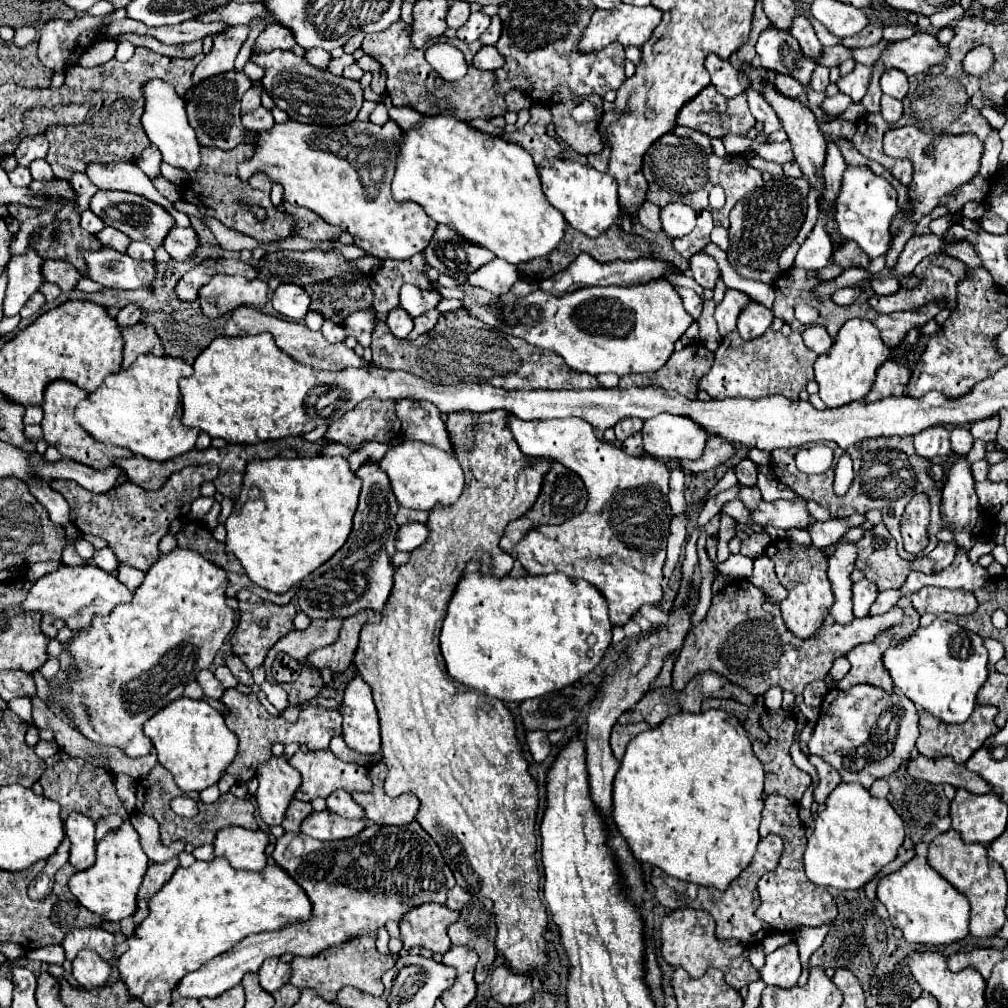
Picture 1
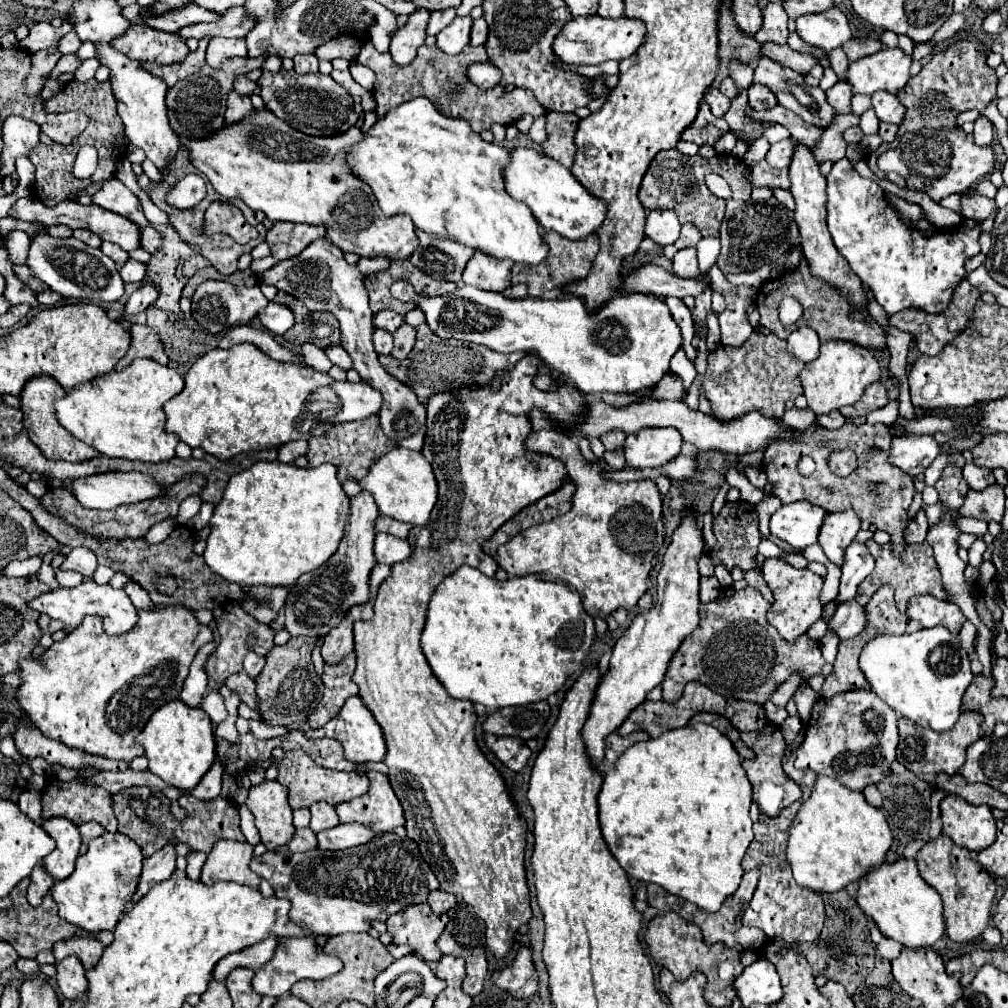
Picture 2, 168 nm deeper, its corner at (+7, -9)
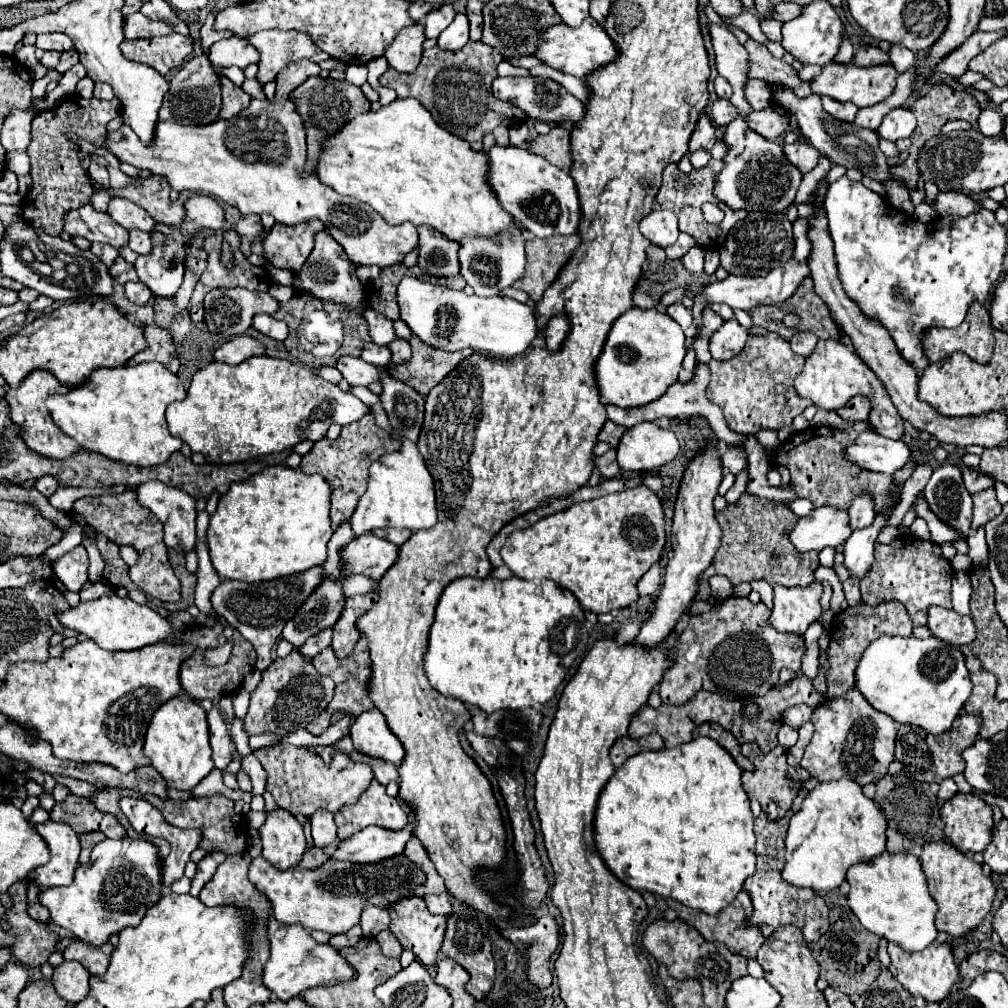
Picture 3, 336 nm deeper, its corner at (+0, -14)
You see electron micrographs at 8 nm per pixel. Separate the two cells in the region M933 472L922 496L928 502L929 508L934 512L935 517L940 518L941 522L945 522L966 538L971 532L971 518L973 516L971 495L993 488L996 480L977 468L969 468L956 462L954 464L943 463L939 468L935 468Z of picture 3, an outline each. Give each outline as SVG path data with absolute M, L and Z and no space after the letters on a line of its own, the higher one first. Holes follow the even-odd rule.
M943 463L933 472L922 496L935 517L966 538L971 532L973 501L964 485L960 464Z
M960 464L960 467L964 485L966 485L971 495L988 490L988 488L993 488L996 483L994 477L984 474L984 472L981 472L981 470L977 468L969 468L963 464Z

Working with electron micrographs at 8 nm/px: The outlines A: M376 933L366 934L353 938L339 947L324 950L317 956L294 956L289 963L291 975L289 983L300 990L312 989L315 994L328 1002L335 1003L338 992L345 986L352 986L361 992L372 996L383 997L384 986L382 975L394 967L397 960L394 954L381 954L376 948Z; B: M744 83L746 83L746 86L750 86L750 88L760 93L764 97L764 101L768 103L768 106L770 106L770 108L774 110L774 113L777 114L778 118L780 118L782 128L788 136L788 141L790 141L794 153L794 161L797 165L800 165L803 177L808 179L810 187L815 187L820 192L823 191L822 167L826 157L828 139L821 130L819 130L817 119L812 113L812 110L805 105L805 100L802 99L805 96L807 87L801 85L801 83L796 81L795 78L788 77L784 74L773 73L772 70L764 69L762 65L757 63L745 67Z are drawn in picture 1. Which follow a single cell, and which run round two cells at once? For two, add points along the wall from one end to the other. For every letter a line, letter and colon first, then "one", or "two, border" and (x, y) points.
A: one
B: two, border (776, 73), (772, 78), (772, 83), (785, 95), (801, 99)

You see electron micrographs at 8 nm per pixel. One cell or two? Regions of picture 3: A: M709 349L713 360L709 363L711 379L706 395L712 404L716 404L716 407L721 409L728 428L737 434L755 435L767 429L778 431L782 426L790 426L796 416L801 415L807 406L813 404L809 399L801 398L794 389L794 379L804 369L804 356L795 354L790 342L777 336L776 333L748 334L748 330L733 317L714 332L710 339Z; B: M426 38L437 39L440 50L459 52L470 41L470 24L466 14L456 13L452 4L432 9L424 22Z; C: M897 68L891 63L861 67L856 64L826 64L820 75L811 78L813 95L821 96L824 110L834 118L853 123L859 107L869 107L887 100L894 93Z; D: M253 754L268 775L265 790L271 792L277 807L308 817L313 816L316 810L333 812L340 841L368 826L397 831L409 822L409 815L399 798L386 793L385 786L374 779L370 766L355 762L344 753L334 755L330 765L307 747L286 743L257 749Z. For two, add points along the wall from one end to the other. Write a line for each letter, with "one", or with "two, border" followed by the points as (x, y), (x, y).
A: two, border (751, 335), (746, 340), (744, 346), (733, 356), (723, 360), (713, 359)
B: two, border (456, 13), (449, 24), (437, 36), (437, 39)
C: two, border (821, 97), (828, 95), (839, 101), (848, 100), (858, 107)
D: two, border (373, 778), (354, 803), (344, 805), (334, 813)

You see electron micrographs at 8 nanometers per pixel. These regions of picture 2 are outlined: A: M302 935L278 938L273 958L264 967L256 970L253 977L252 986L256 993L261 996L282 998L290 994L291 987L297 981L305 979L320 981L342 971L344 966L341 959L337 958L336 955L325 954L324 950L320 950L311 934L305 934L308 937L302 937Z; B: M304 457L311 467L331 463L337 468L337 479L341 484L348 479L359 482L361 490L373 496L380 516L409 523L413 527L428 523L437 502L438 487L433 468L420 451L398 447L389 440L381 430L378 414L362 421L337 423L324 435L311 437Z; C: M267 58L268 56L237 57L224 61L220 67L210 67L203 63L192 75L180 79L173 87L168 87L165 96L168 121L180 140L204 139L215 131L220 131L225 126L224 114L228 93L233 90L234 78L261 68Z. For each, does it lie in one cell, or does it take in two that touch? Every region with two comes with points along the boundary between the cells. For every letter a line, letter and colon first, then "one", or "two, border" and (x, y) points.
A: one
B: two, border (397, 447), (377, 458), (371, 464), (364, 477), (357, 481)
C: one

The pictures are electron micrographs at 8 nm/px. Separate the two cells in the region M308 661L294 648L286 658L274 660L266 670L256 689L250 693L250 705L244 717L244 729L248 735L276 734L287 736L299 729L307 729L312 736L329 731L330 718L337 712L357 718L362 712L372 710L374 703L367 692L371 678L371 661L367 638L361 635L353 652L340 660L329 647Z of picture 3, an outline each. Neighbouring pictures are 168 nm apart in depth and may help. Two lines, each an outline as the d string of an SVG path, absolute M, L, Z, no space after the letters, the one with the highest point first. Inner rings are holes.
M361 635L360 641L356 644L353 652L343 660L340 660L339 657L334 655L333 648L331 647L326 648L323 652L311 658L313 668L316 668L319 674L332 678L333 683L335 683L332 701L322 711L322 715L319 718L315 718L312 723L308 724L307 731L312 736L319 736L329 731L329 726L331 726L330 718L337 712L344 712L348 717L353 716L357 718L362 712L372 710L375 707L367 692L368 679L371 678L371 661L367 638L364 635Z
M294 648L286 658L274 660L266 670L262 671L262 678L256 689L250 693L250 705L244 717L244 729L248 735L276 734L276 736L287 736L290 733L297 732L299 729L307 729L308 724L315 718L322 715L322 711L328 707L333 699L335 683L332 678L319 674L316 668L313 668L311 661L306 660L300 652L300 649Z

